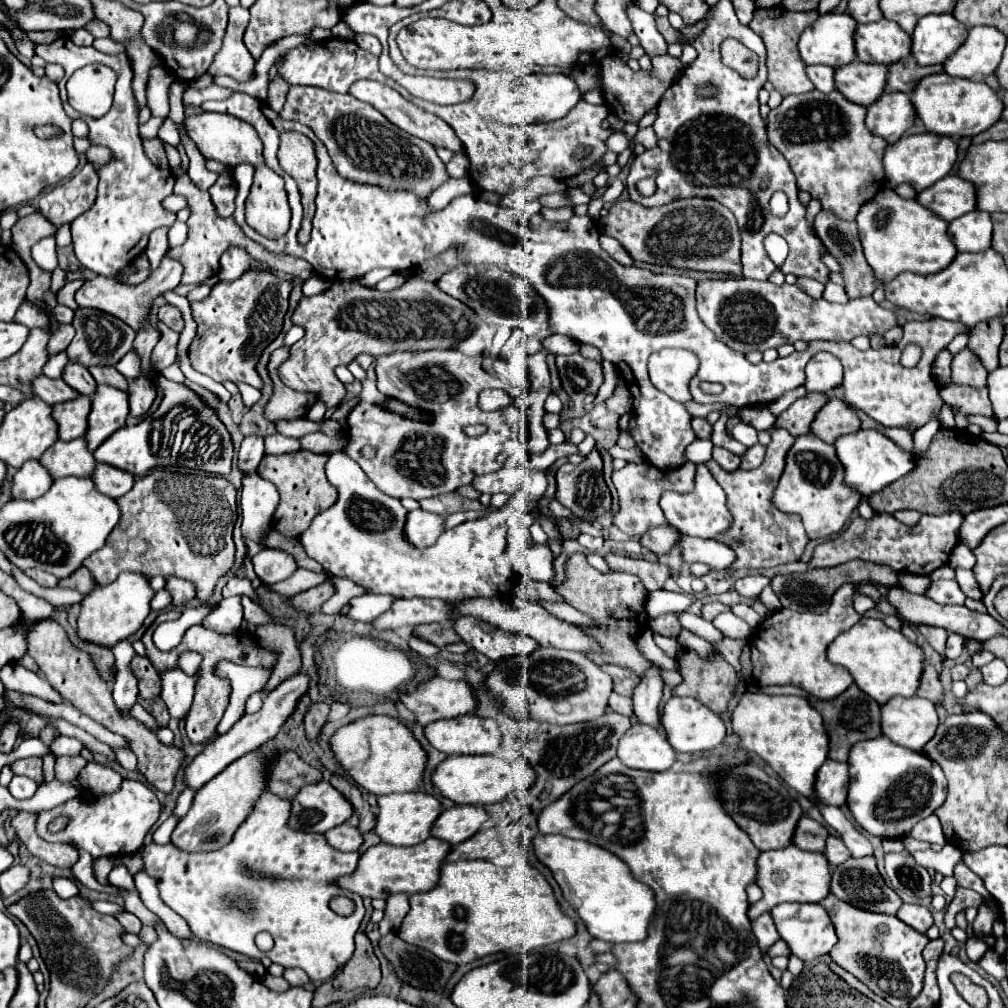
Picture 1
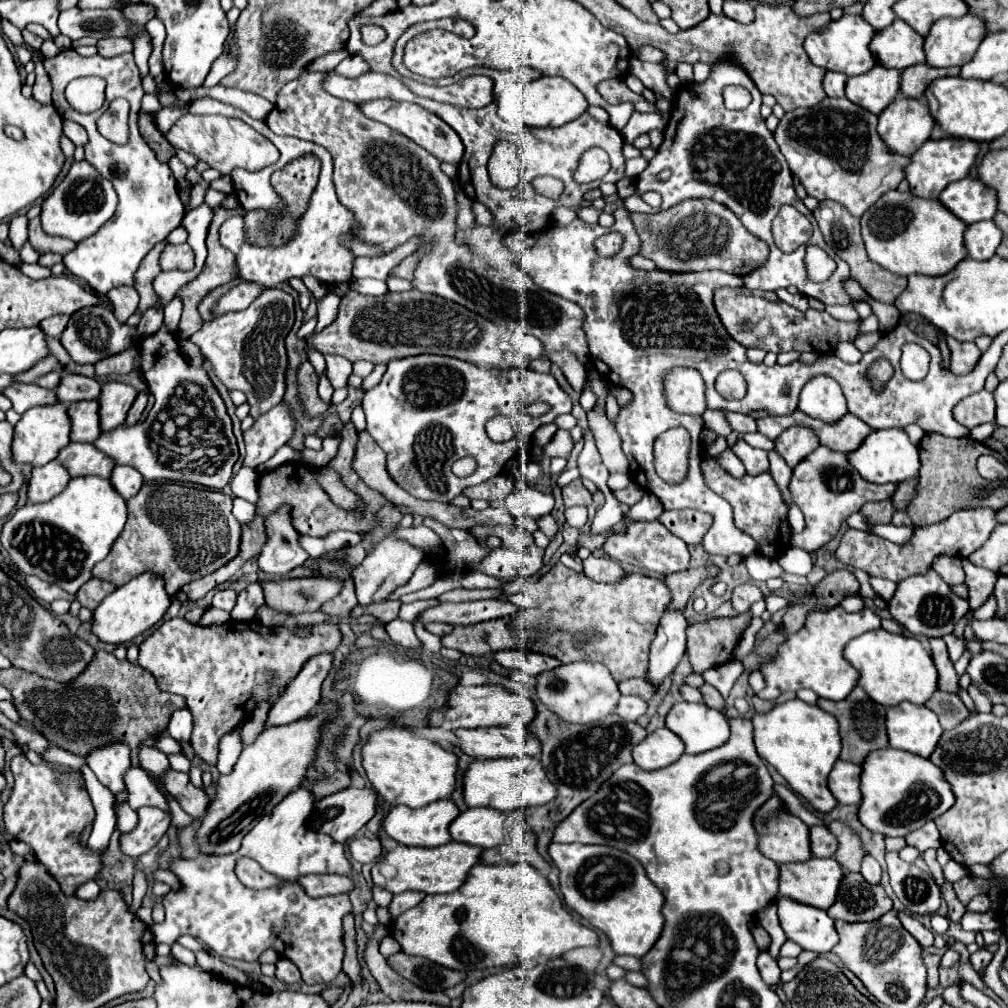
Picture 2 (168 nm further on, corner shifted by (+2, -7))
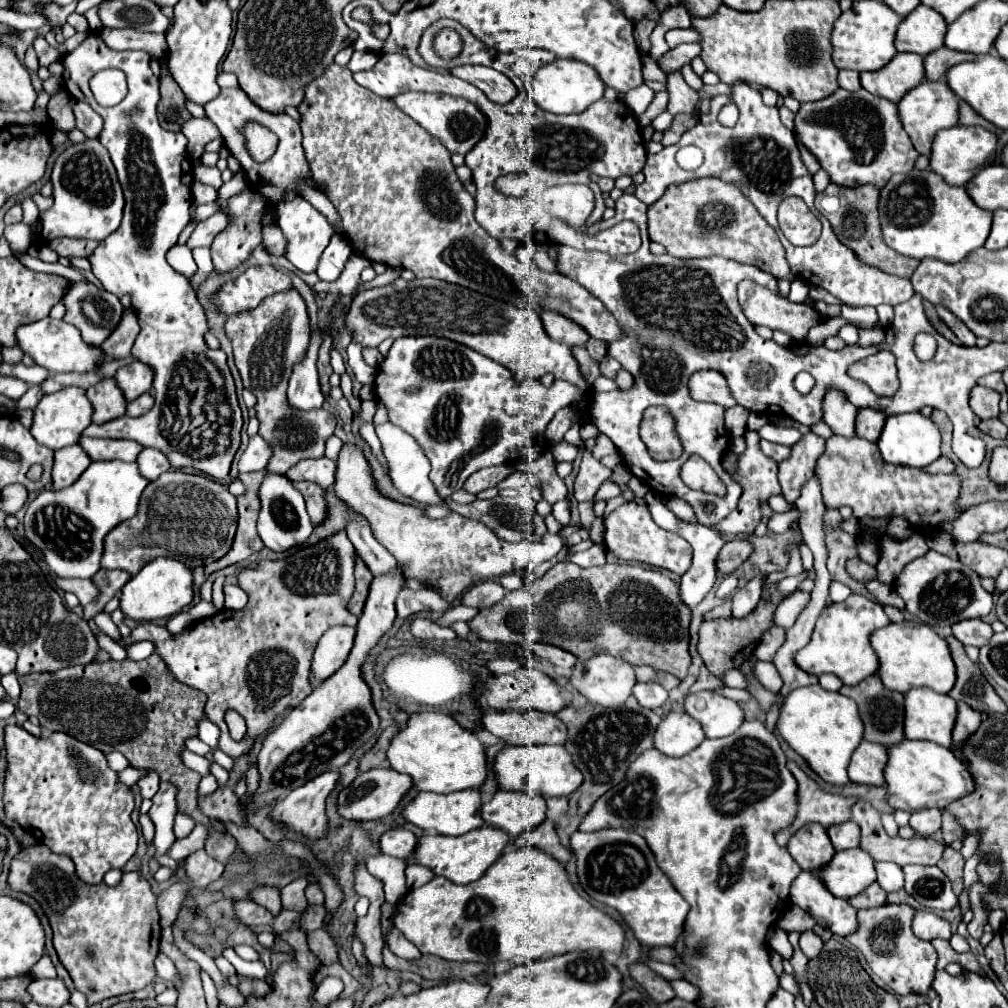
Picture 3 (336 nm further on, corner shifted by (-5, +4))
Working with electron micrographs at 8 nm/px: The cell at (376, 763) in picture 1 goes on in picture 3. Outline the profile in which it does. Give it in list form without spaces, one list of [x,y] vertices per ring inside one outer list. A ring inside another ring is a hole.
[[[418,713],[412,715],[406,727],[392,739],[388,749],[390,767],[408,773],[418,791],[454,793],[480,787],[486,781],[486,745],[454,717],[444,713]]]

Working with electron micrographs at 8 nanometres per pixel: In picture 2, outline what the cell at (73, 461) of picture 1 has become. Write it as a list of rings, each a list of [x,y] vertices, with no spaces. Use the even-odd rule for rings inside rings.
[[[67,444],[59,456],[57,462],[69,472],[71,478],[77,476],[99,476],[109,478],[113,470],[113,460],[109,460],[103,452],[99,452],[93,444]]]

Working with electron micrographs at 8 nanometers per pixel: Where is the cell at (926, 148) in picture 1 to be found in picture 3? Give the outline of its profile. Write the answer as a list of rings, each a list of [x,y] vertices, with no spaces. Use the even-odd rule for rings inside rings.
[[[956,125],[952,129],[944,129],[936,133],[934,147],[930,153],[930,169],[940,173],[950,185],[966,185],[982,167],[992,161],[992,153],[996,155],[998,135],[986,131],[984,127],[964,127]]]

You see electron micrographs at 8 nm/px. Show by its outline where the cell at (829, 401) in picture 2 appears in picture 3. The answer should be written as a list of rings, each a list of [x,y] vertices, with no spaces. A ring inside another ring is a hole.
[[[832,389],[832,393],[824,397],[822,409],[824,409],[824,421],[834,431],[834,435],[840,435],[840,437],[856,435],[858,409],[850,401],[844,401],[842,393],[836,393],[836,389]]]

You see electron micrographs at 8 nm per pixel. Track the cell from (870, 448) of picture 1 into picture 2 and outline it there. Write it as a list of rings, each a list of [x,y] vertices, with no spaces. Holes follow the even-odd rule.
[[[873,430],[863,444],[847,454],[849,464],[861,474],[861,478],[865,478],[867,482],[873,484],[889,484],[889,482],[903,482],[903,480],[911,480],[919,474],[919,450],[917,446],[913,446],[907,438],[907,434],[903,430]]]

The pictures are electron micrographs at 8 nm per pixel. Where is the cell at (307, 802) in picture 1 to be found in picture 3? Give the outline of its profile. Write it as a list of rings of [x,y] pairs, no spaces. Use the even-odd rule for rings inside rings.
[[[378,767],[370,769],[366,773],[360,773],[350,787],[346,787],[338,795],[338,811],[346,819],[356,821],[376,821],[382,817],[388,817],[400,803],[400,799],[412,789],[412,777],[406,773],[398,773],[390,767]]]

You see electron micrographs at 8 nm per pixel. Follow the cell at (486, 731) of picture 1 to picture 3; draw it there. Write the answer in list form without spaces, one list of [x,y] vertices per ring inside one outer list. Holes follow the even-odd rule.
[[[490,711],[482,719],[484,729],[494,733],[496,737],[504,739],[508,745],[556,745],[556,743],[566,743],[568,731],[566,725],[552,713],[544,711]]]

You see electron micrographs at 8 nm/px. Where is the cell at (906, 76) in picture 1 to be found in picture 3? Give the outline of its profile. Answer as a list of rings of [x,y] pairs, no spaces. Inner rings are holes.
[[[940,47],[940,49],[936,49],[924,57],[926,79],[928,81],[940,81],[950,67],[964,63],[964,61],[976,61],[976,59],[978,57],[972,53],[960,53],[960,51],[948,49],[948,47]]]

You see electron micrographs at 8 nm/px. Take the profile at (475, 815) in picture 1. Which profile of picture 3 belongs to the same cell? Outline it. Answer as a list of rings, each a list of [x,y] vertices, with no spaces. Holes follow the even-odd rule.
[[[498,791],[492,801],[482,805],[482,819],[494,827],[504,829],[510,837],[518,837],[520,833],[540,825],[546,819],[546,799],[540,793],[520,793],[520,791]]]

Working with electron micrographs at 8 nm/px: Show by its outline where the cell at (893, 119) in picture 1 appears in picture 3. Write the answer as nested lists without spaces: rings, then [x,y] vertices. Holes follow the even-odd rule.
[[[946,81],[920,83],[918,87],[914,87],[912,91],[908,91],[902,97],[902,101],[898,103],[898,111],[900,111],[900,119],[902,119],[904,129],[910,135],[910,139],[920,155],[930,155],[932,139],[940,129],[948,129],[948,127],[958,125],[958,97],[952,93],[952,89],[948,87]]]

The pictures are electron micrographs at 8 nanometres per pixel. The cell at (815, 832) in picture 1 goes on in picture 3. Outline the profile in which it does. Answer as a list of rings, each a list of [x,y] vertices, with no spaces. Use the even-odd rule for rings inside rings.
[[[848,821],[844,825],[834,825],[832,829],[828,829],[828,835],[836,851],[844,851],[860,845],[860,827],[854,821]]]

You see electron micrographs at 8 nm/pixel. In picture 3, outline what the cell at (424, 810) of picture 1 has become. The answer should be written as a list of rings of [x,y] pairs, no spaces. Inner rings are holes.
[[[478,789],[470,791],[458,791],[458,793],[448,793],[448,795],[438,795],[438,793],[418,793],[414,801],[410,801],[404,809],[404,819],[422,827],[422,829],[434,829],[441,835],[458,836],[478,829],[484,825],[484,819],[480,815],[482,809],[482,799]]]

